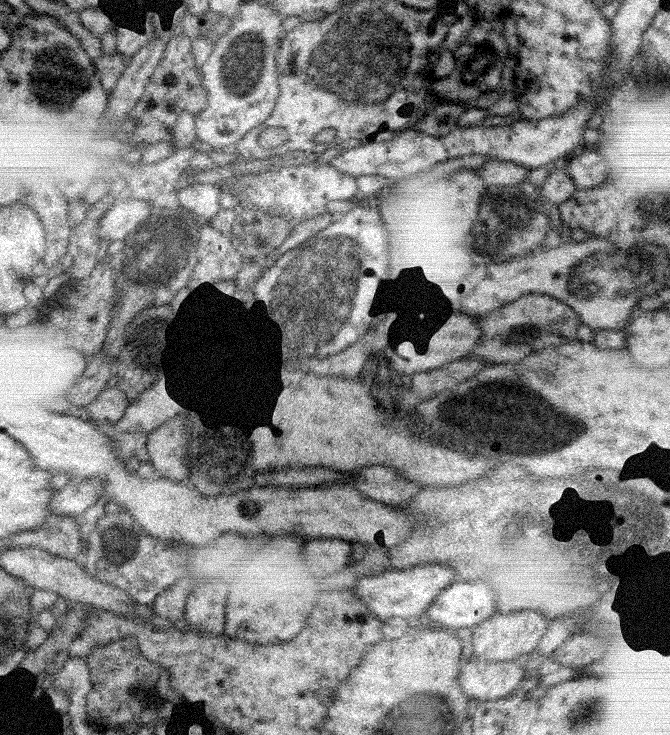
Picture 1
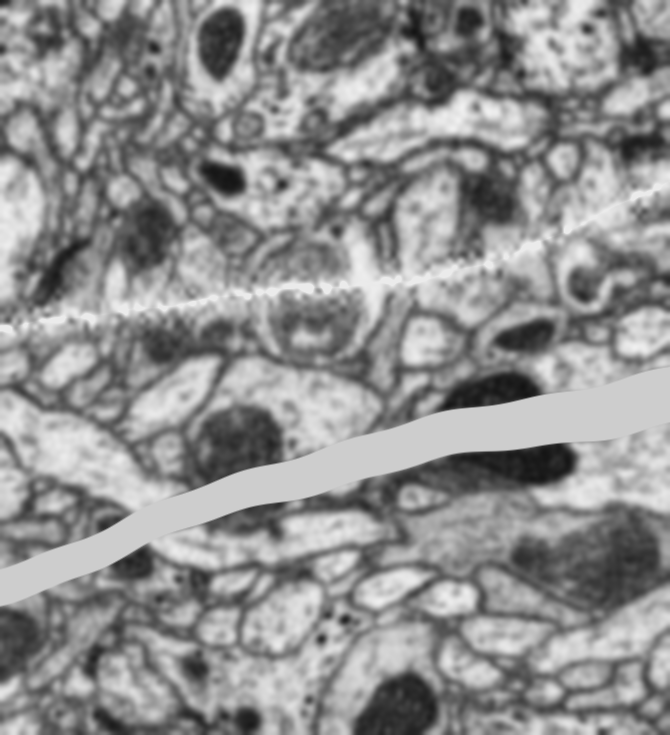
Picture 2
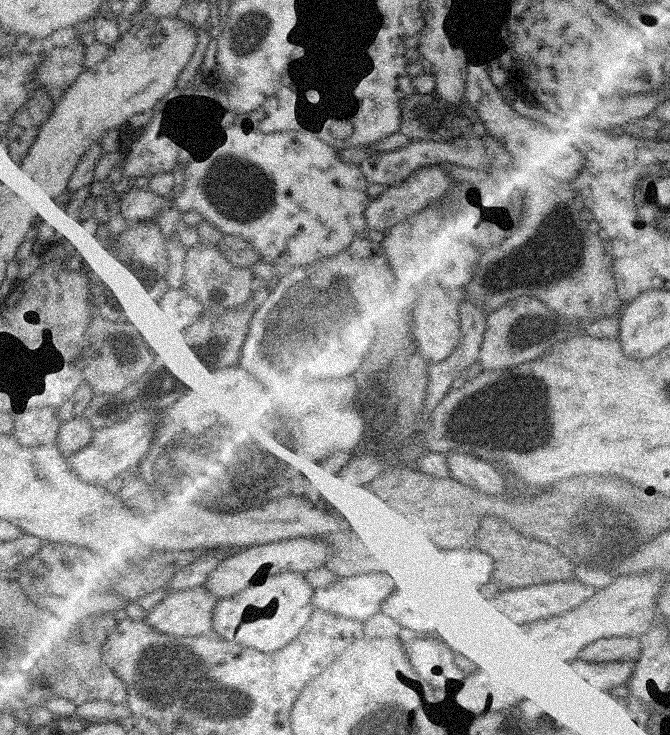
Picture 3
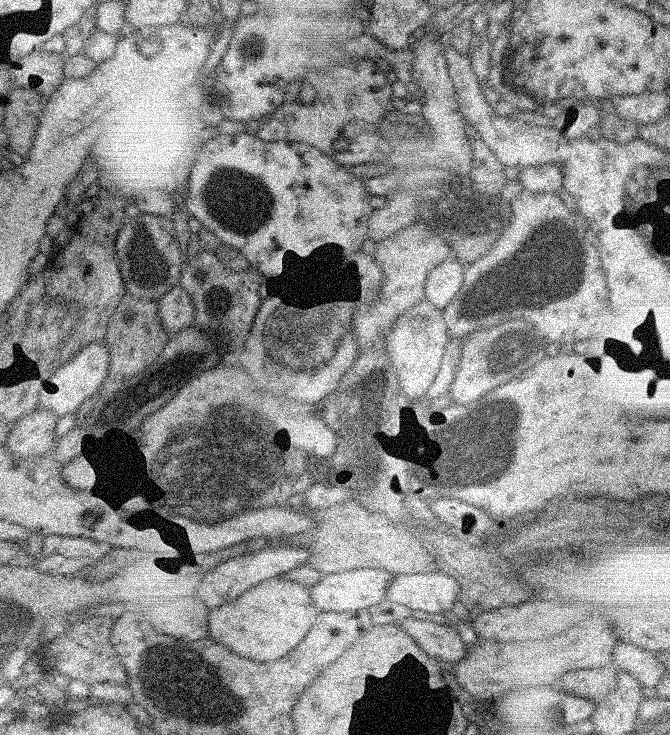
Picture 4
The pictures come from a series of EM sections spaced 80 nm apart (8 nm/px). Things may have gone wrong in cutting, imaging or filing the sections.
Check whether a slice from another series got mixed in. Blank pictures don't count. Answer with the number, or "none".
none

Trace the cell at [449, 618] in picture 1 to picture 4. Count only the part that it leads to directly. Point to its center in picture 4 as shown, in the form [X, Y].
[432, 592]

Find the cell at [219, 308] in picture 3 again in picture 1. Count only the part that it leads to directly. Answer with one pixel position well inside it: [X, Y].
[218, 262]

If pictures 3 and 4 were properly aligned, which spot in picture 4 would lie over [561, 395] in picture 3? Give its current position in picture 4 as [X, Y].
[542, 413]

